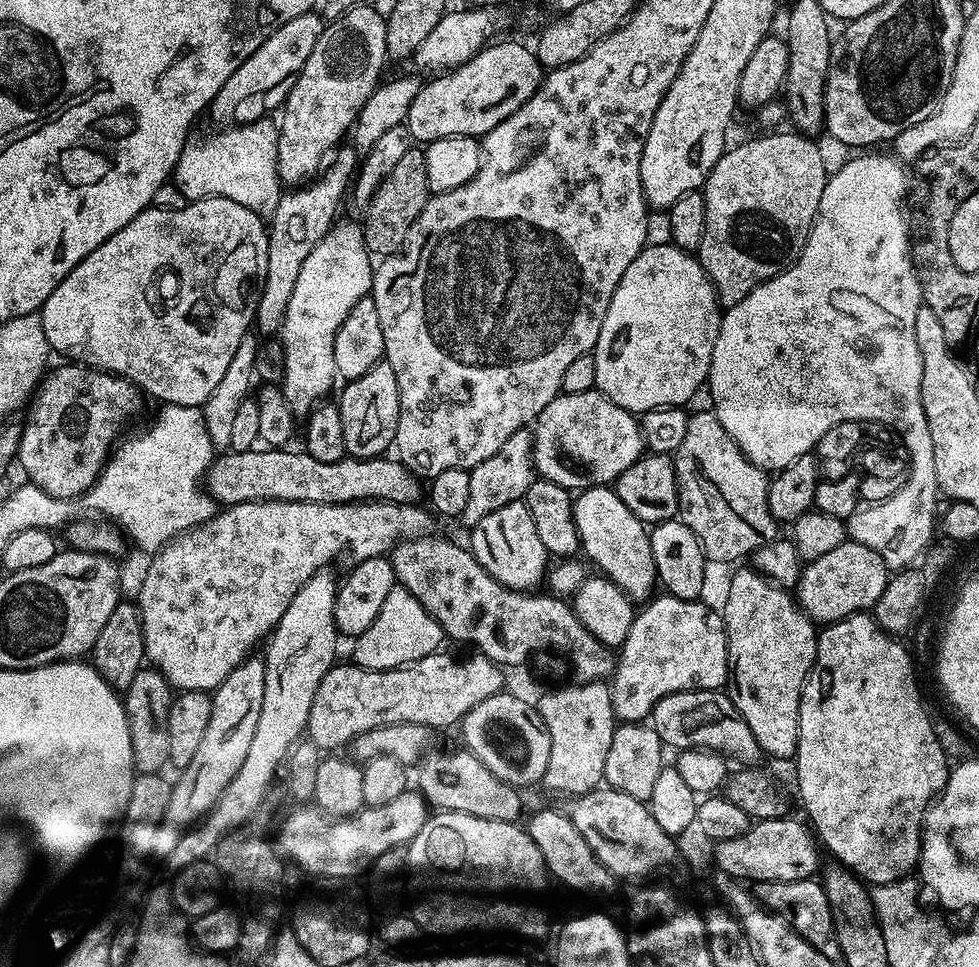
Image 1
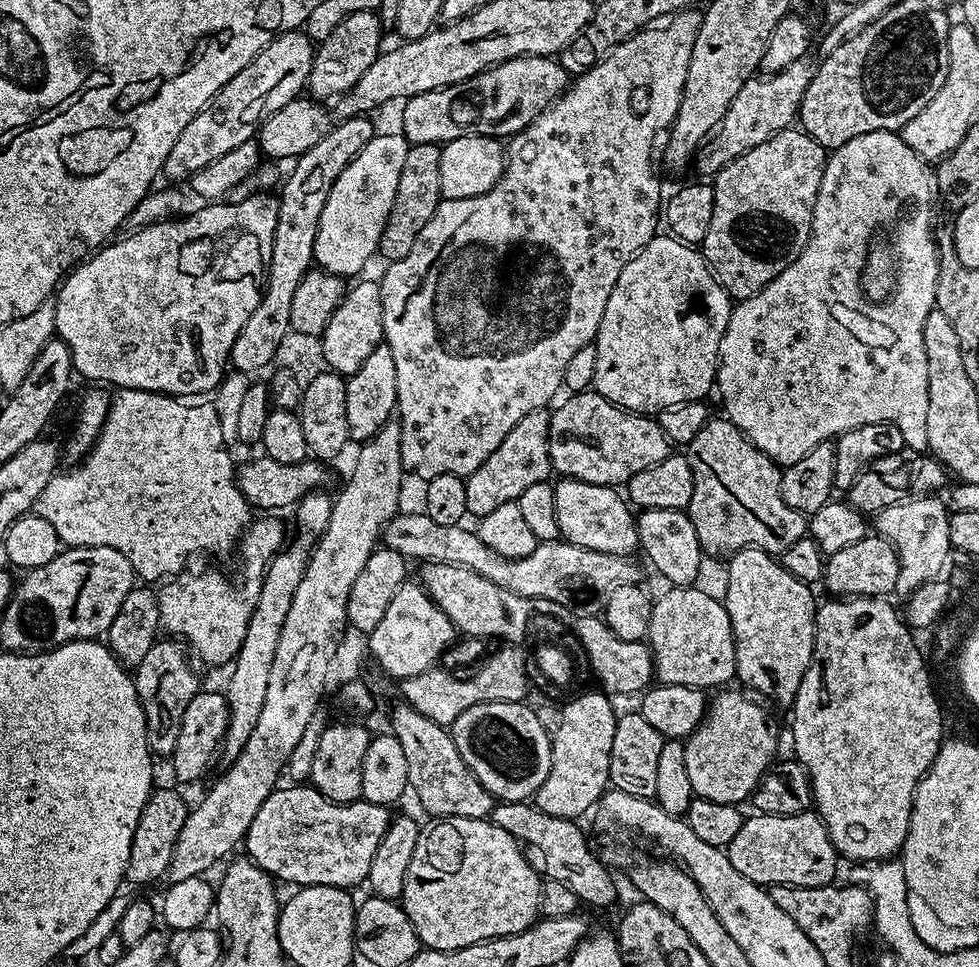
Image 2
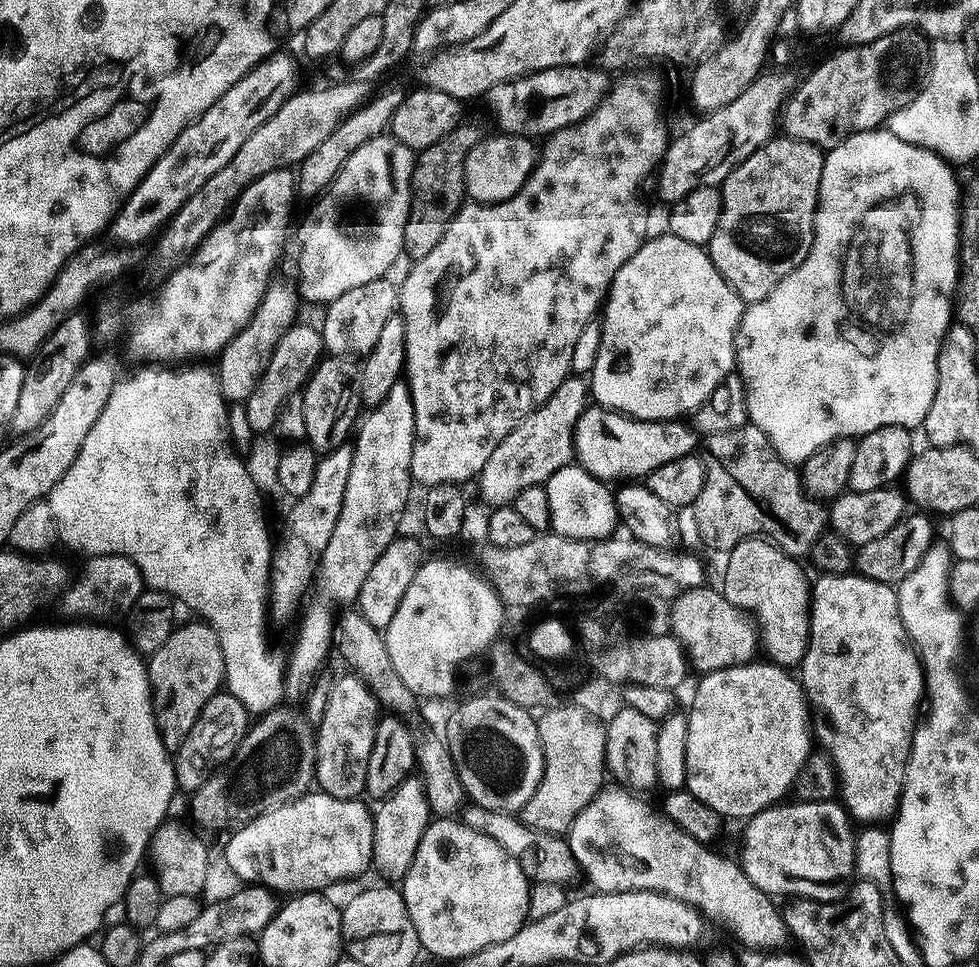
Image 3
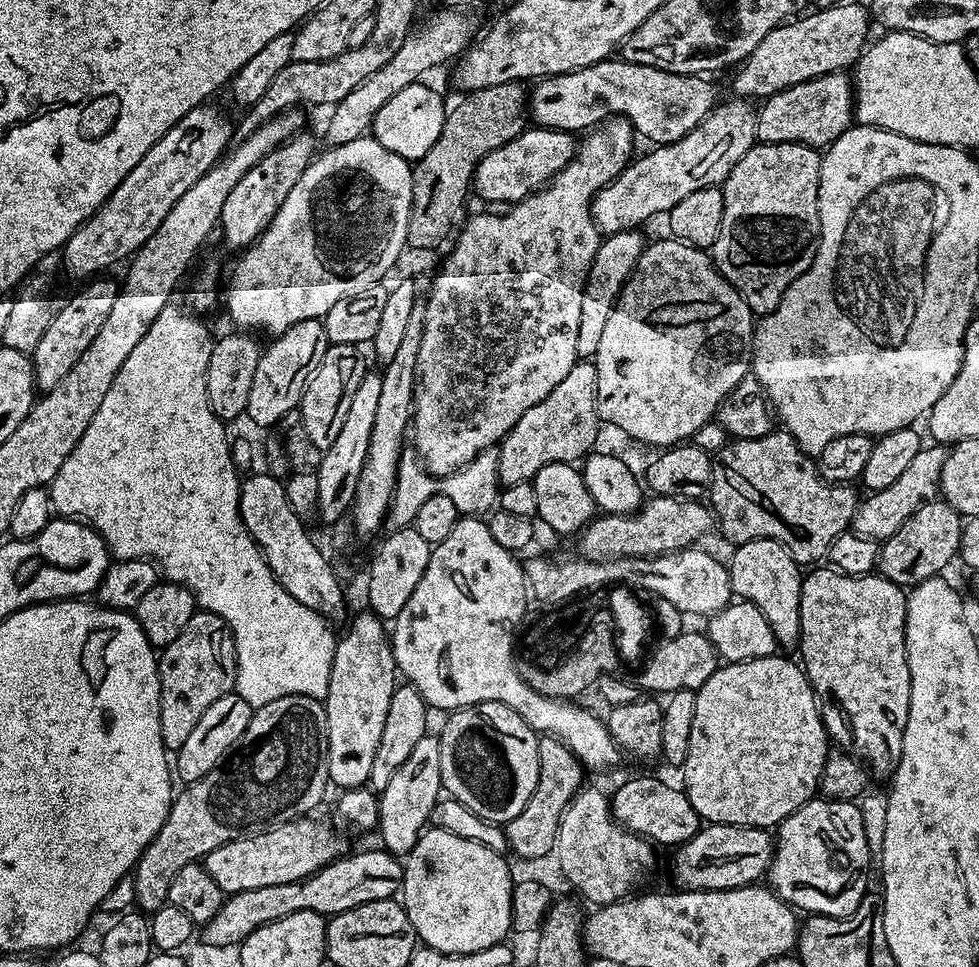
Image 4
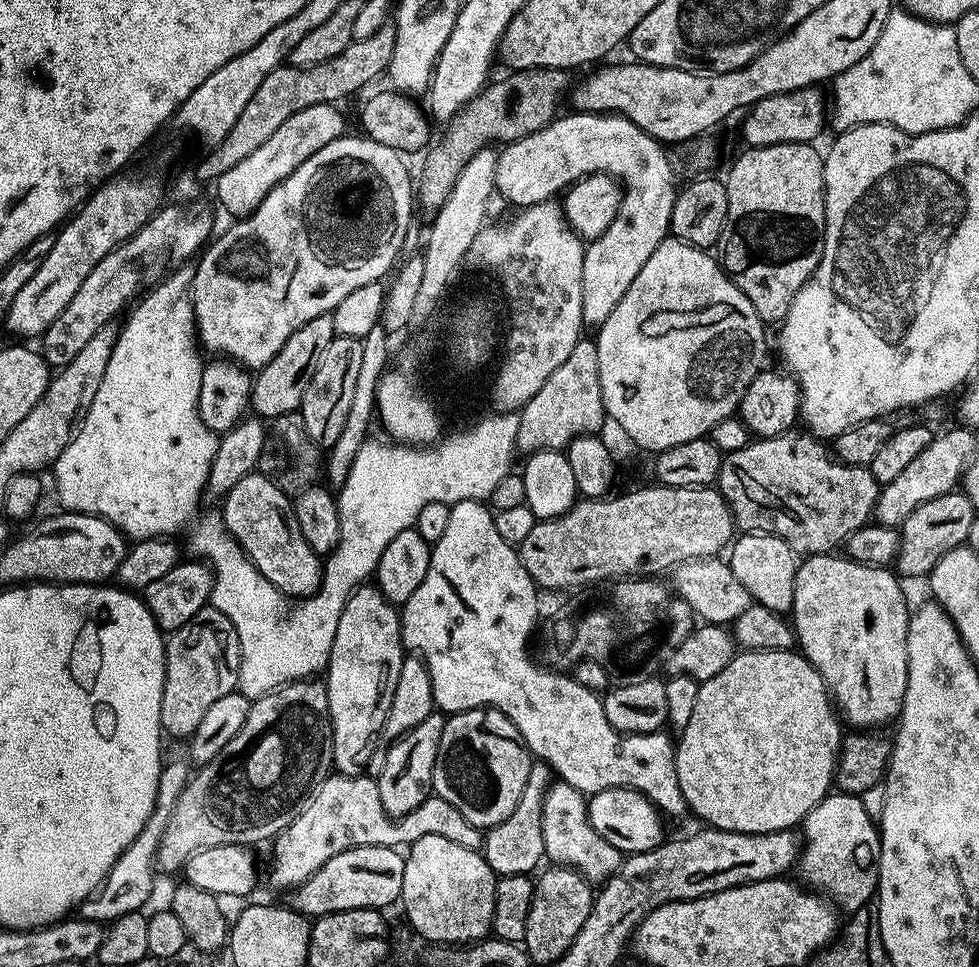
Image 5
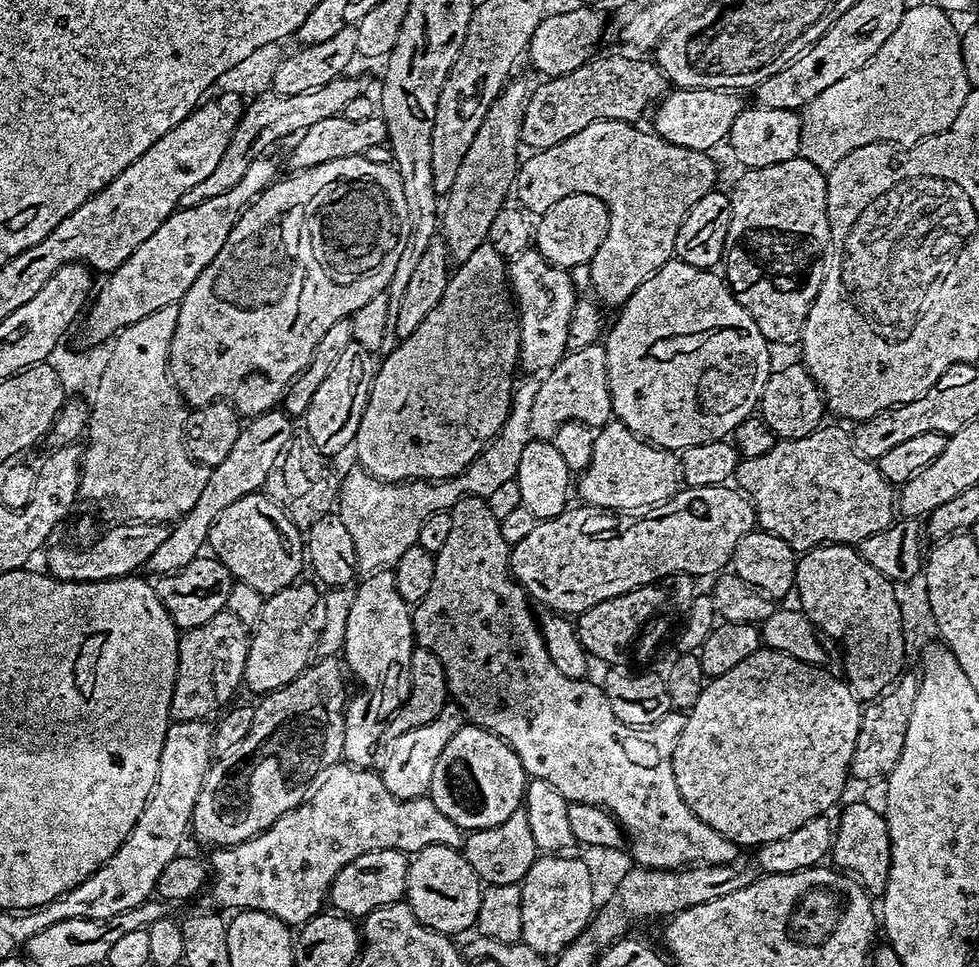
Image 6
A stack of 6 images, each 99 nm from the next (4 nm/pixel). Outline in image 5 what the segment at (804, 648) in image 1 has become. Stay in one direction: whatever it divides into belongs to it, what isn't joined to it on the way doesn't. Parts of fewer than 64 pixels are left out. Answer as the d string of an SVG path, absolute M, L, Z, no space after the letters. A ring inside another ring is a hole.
M740 534L731 545L732 560L730 567L734 578L746 586L753 601L766 606L771 612L788 614L794 602L794 578L798 567L797 553L786 541L777 536L763 534Z

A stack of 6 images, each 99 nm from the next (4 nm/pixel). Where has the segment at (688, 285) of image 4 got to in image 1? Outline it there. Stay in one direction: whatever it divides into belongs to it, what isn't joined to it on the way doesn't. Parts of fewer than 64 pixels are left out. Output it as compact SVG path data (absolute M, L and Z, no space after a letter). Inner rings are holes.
M671 242L649 243L638 258L626 266L626 274L622 274L614 298L610 298L606 318L602 318L602 330L594 349L596 388L633 414L687 405L687 400L699 388L701 391L705 387L721 315L722 305L716 299L716 288L699 259L691 251L678 248Z

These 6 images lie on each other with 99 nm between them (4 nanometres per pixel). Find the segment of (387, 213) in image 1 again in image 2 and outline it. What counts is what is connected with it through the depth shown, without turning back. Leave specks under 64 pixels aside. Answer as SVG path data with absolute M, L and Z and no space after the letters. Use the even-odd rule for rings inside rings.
M414 144L406 154L406 163L402 166L402 178L398 182L396 201L391 208L390 218L383 230L383 238L379 240L379 255L392 263L401 260L410 250L426 222L433 217L434 210L441 202L438 186L438 162L440 161L441 145Z

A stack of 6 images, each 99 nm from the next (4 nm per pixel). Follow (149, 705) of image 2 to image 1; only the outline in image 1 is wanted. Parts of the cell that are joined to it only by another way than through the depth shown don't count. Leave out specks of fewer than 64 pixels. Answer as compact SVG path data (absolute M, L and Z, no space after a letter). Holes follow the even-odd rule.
M145 666L134 674L134 682L123 689L122 703L128 714L128 742L134 746L134 762L137 773L160 772L163 764L170 761L170 710L174 699L174 689L166 677L156 668Z

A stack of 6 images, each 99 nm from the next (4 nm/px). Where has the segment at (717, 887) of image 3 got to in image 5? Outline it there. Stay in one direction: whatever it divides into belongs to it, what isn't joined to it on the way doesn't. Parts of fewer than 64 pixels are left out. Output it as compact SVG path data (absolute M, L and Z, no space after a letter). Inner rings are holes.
M563 782L553 783L544 799L542 812L542 842L544 854L553 865L571 868L589 882L607 881L622 863L622 853L606 838L602 838L588 821L588 801L585 793Z

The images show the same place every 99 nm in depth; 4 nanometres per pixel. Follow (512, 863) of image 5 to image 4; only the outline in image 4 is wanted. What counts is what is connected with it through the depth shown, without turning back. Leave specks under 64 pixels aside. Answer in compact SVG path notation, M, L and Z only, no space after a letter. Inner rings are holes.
M544 738L539 741L539 746L540 773L536 779L534 794L530 794L530 802L522 806L522 814L507 821L502 828L507 851L512 851L514 855L521 856L524 860L540 860L547 852L549 855L555 849L562 814L577 792L581 791L580 779L586 775L580 761L561 740Z

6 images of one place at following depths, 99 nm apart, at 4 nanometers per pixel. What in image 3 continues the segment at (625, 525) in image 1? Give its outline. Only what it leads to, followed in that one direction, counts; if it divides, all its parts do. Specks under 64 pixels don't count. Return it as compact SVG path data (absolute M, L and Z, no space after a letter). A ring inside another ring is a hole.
M575 462L562 466L544 485L550 498L550 528L555 535L575 540L607 540L621 523L616 498L605 481L592 476Z

